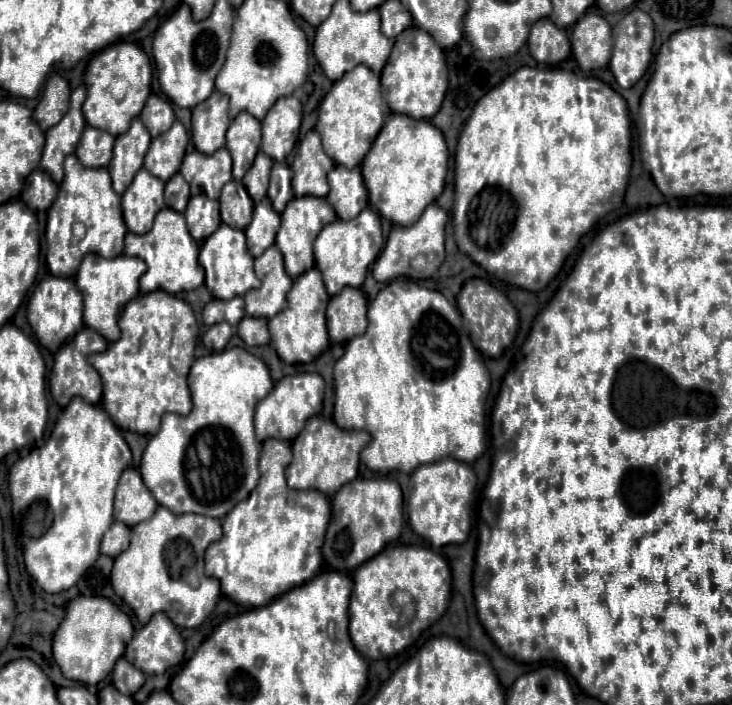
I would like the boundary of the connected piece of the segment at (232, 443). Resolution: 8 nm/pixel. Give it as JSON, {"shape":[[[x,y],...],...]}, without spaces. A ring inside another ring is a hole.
{"shape":[[[231,347],[219,353],[199,357],[189,371],[187,385],[191,391],[193,411],[189,415],[163,415],[159,433],[149,439],[143,451],[139,471],[143,483],[153,493],[155,501],[173,511],[175,515],[197,513],[221,519],[223,515],[227,515],[227,511],[235,507],[235,503],[243,501],[255,489],[255,483],[259,479],[257,463],[261,443],[255,439],[253,411],[255,403],[271,391],[273,379],[261,359],[241,347]]]}

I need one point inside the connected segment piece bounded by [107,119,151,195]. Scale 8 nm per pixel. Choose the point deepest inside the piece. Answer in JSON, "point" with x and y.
{"point":[130,148]}

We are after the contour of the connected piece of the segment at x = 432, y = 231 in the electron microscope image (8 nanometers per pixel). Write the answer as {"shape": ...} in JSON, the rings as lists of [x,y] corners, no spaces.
{"shape":[[[431,203],[425,207],[419,221],[415,221],[409,227],[393,225],[387,237],[387,243],[379,255],[379,259],[373,263],[373,277],[379,283],[389,283],[397,277],[409,277],[409,279],[429,279],[443,263],[445,259],[445,223],[447,213]]]}

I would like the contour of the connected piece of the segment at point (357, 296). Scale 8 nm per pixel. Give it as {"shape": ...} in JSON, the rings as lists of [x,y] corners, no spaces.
{"shape":[[[345,287],[327,305],[327,329],[333,343],[347,343],[367,329],[367,299],[361,289]]]}

